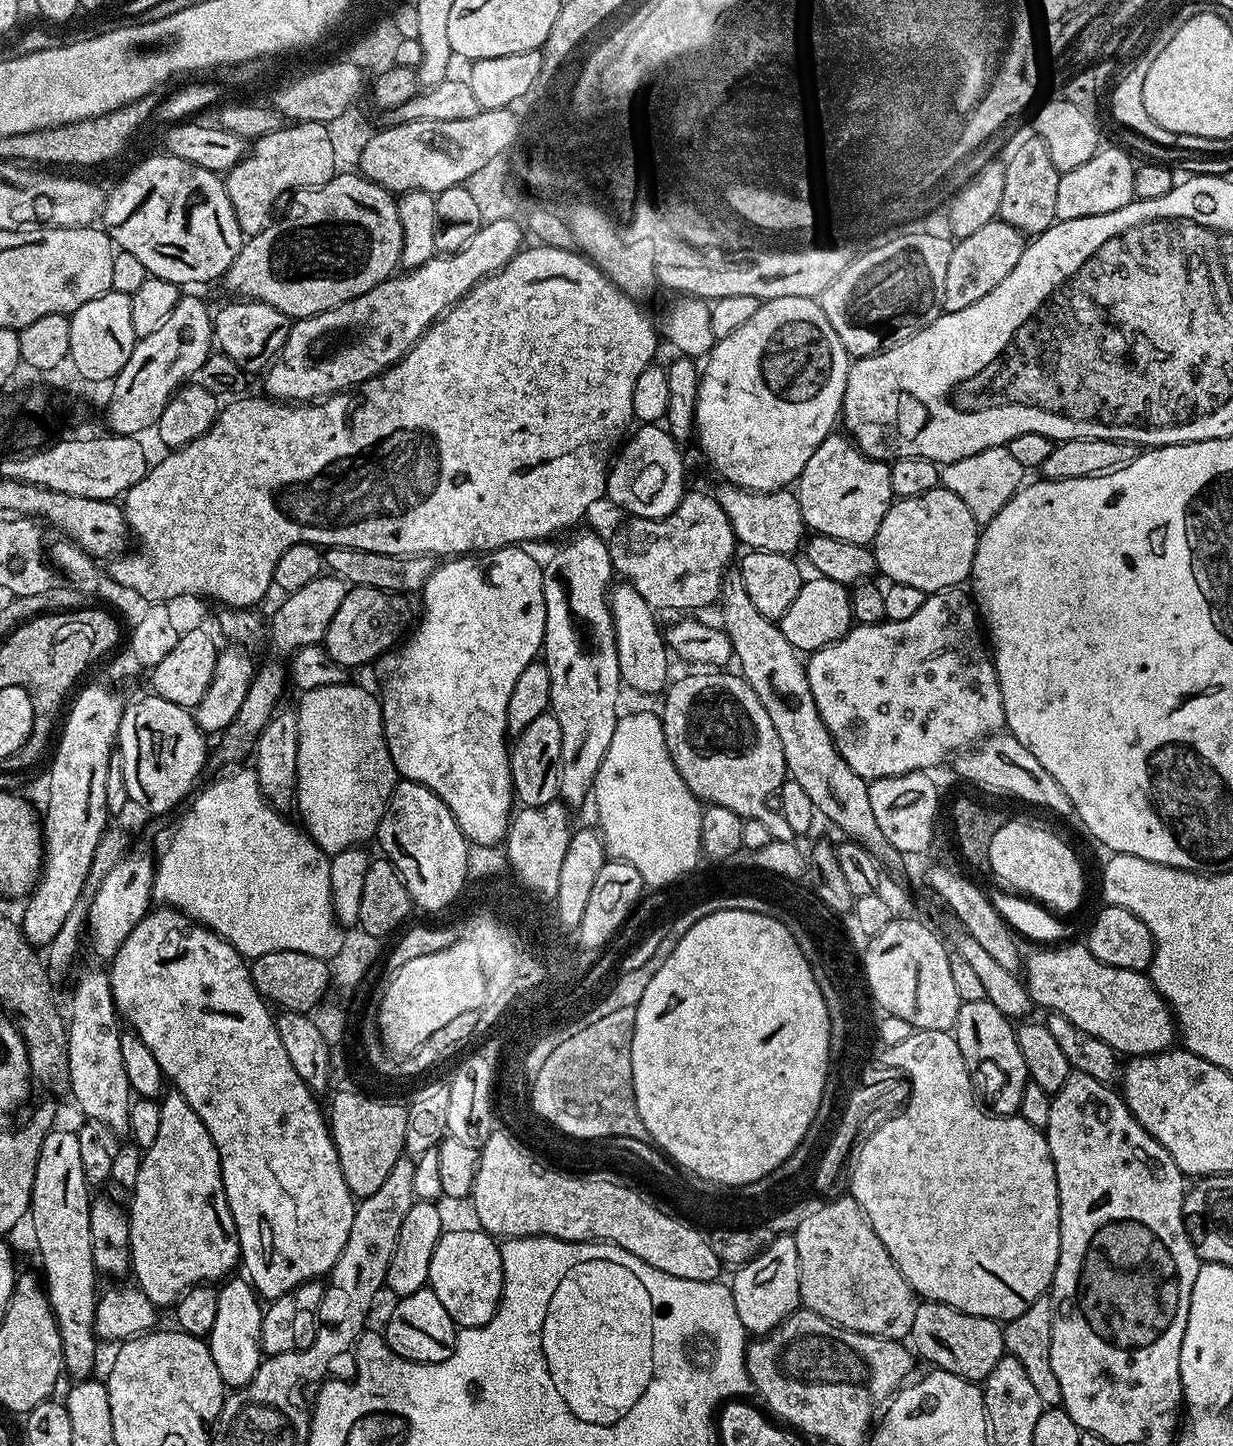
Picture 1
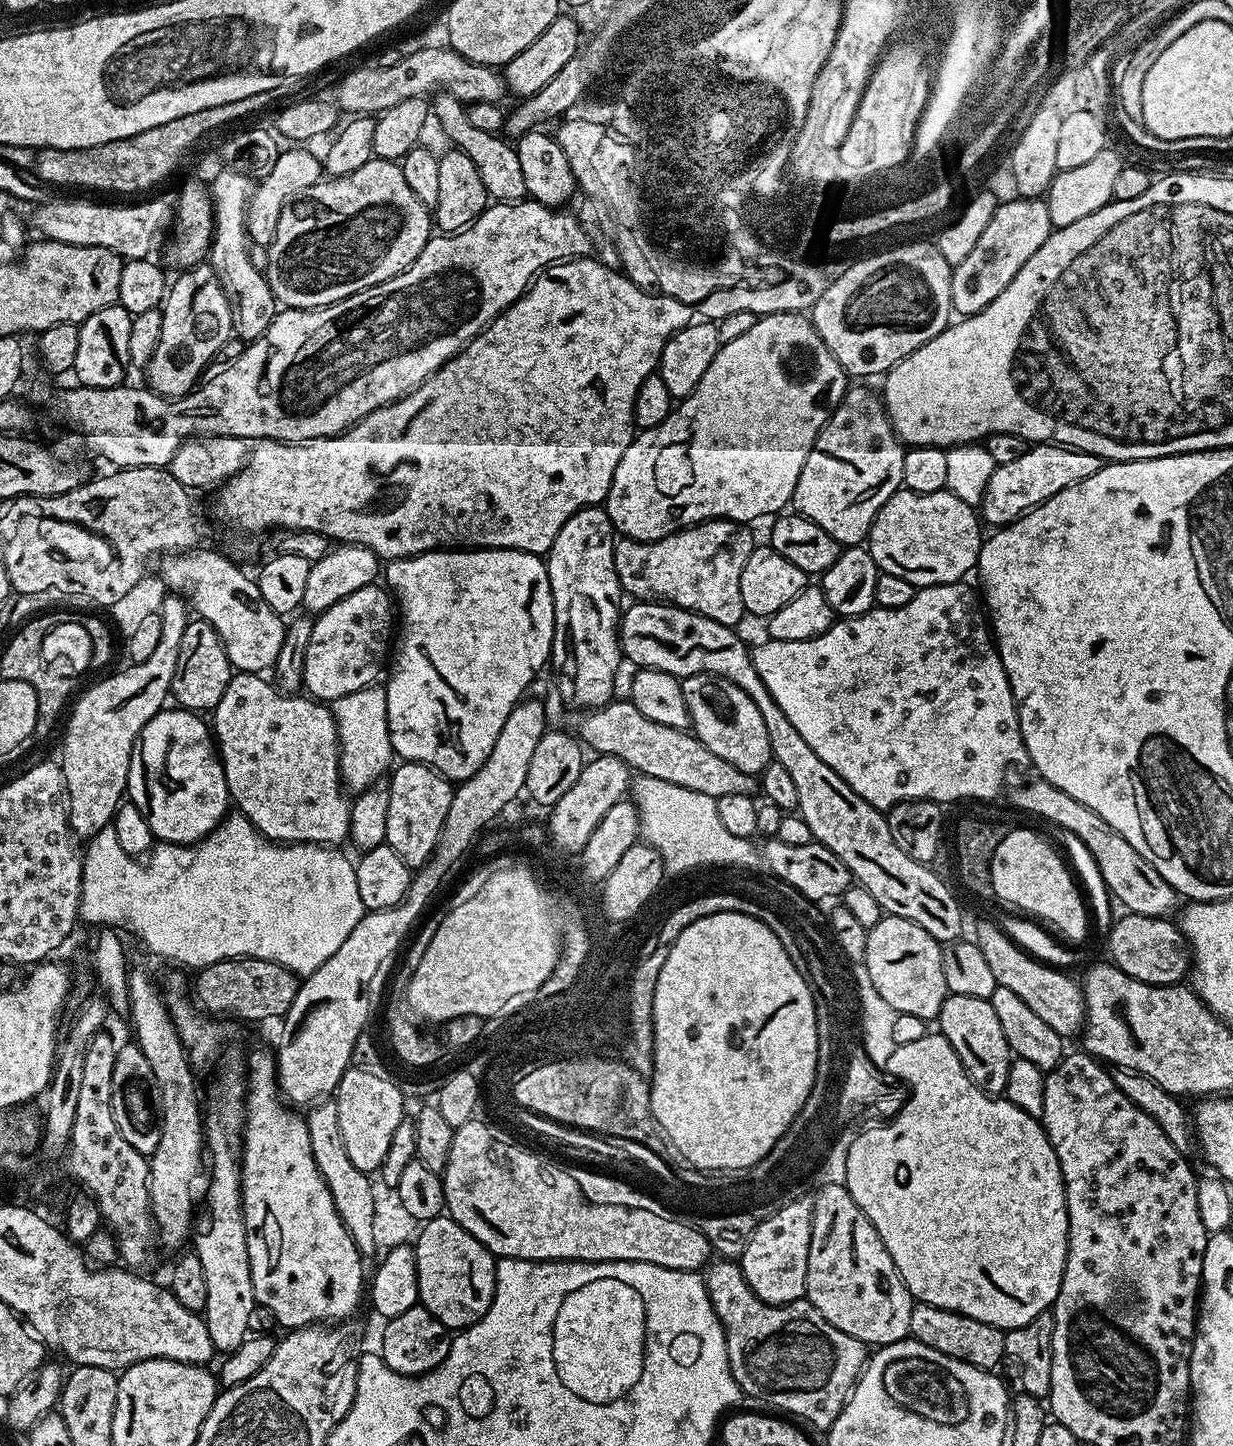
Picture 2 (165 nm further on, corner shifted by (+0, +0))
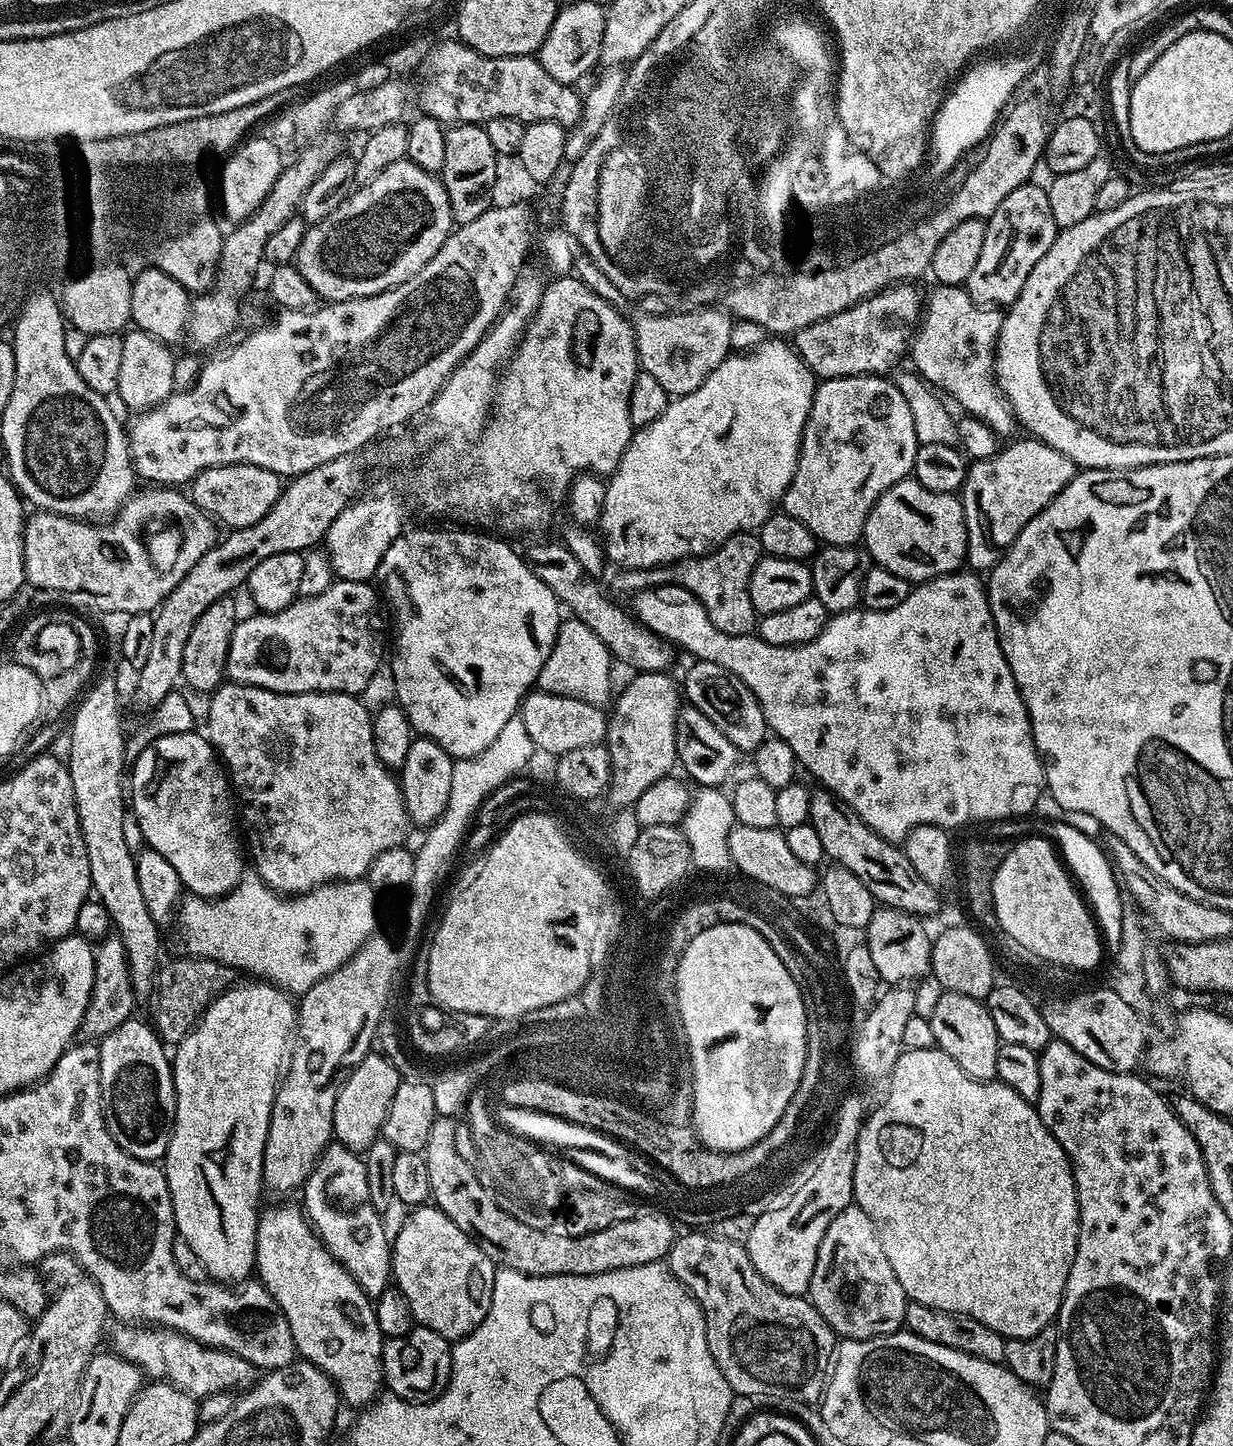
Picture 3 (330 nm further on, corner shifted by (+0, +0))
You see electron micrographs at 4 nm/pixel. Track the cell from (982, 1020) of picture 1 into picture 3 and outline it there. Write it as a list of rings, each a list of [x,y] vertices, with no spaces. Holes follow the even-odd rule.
[[[957,992],[939,993],[936,1005],[932,1008],[932,1017],[928,1020],[928,1028],[932,1031],[935,1047],[941,1048],[966,1074],[976,1080],[996,1080],[998,1070],[998,1050],[1001,1038],[998,1030],[994,1030],[994,1022],[988,1013],[987,1003],[983,1000],[966,998],[966,994]]]

